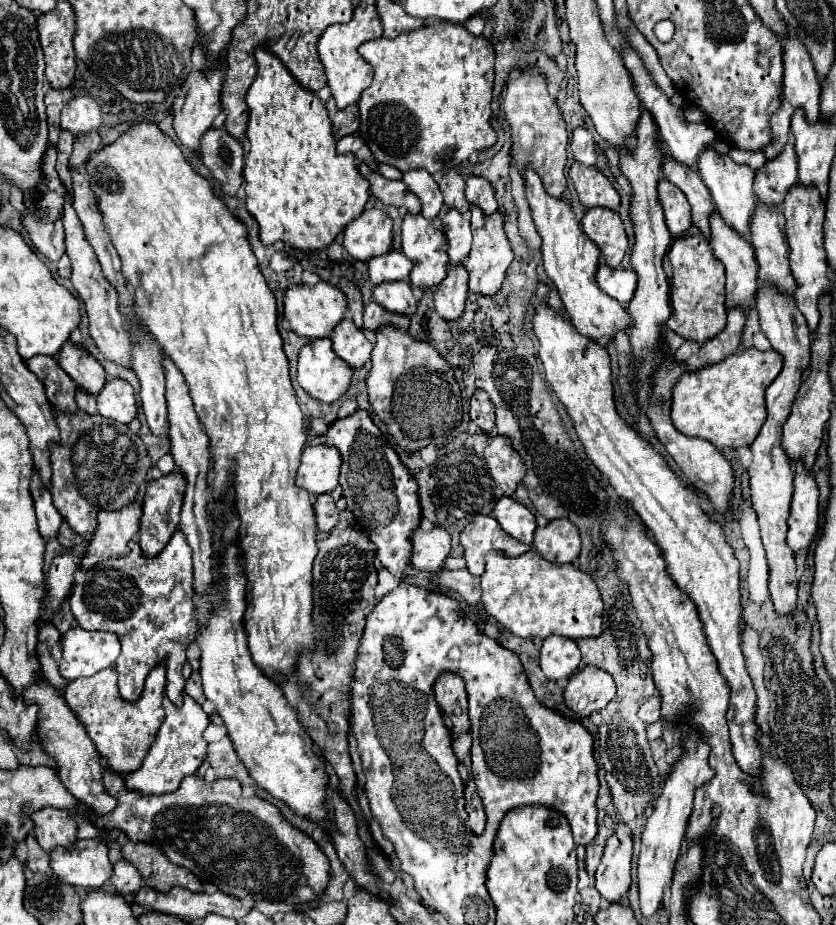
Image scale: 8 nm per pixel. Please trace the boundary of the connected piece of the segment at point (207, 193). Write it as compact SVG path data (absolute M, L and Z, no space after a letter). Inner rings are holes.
M139 123L129 127L127 133L123 133L115 143L105 145L103 149L95 151L95 155L91 155L91 159L87 159L85 163L87 175L91 179L91 187L97 193L97 205L99 211L103 215L103 223L105 229L121 257L121 265L123 265L123 275L127 279L129 285L135 287L135 301L139 307L139 313L149 329L151 335L155 335L155 339L161 343L163 351L167 353L167 357L179 367L179 371L185 375L185 381L189 385L191 391L191 399L195 403L195 411L197 417L201 421L201 425L205 427L205 433L209 435L211 441L211 449L213 449L213 465L215 465L215 497L221 497L225 487L227 487L227 479L229 483L235 485L235 509L239 513L241 519L241 527L239 527L239 545L243 551L243 559L245 559L245 577L247 577L247 611L243 617L243 625L247 631L247 639L249 639L249 651L253 655L253 661L265 671L265 675L275 677L277 673L281 673L283 677L291 675L295 665L297 665L297 655L299 649L309 649L313 643L313 623L311 623L311 611L313 611L313 597L311 597L311 567L313 567L313 559L317 555L317 525L315 525L315 515L313 515L313 505L309 501L309 493L301 487L295 485L295 473L297 467L301 463L301 451L305 447L305 423L303 423L303 413L297 405L297 395L295 389L291 385L289 379L289 363L287 357L283 355L283 341L277 329L277 303L275 303L275 295L269 291L265 277L261 275L259 267L257 267L257 259L251 253L249 241L247 241L247 227L241 219L237 219L227 205L213 193L211 183L197 175L195 169L191 167L191 163L185 159L183 151L179 149L179 145L165 135L155 123Z

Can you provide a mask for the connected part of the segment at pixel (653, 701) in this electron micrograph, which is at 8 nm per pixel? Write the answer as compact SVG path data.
M651 697L651 699L647 699L647 701L641 705L641 709L639 709L639 719L643 719L643 723L647 723L647 725L659 721L659 719L661 719L659 709L661 709L661 699L659 699L659 697Z

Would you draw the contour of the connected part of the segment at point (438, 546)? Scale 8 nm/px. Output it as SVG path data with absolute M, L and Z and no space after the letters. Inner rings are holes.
M433 527L431 531L417 529L413 535L413 557L411 565L417 571L439 573L443 561L451 551L451 535L443 527Z

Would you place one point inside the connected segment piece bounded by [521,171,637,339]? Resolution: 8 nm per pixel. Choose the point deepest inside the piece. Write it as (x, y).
(570, 259)

